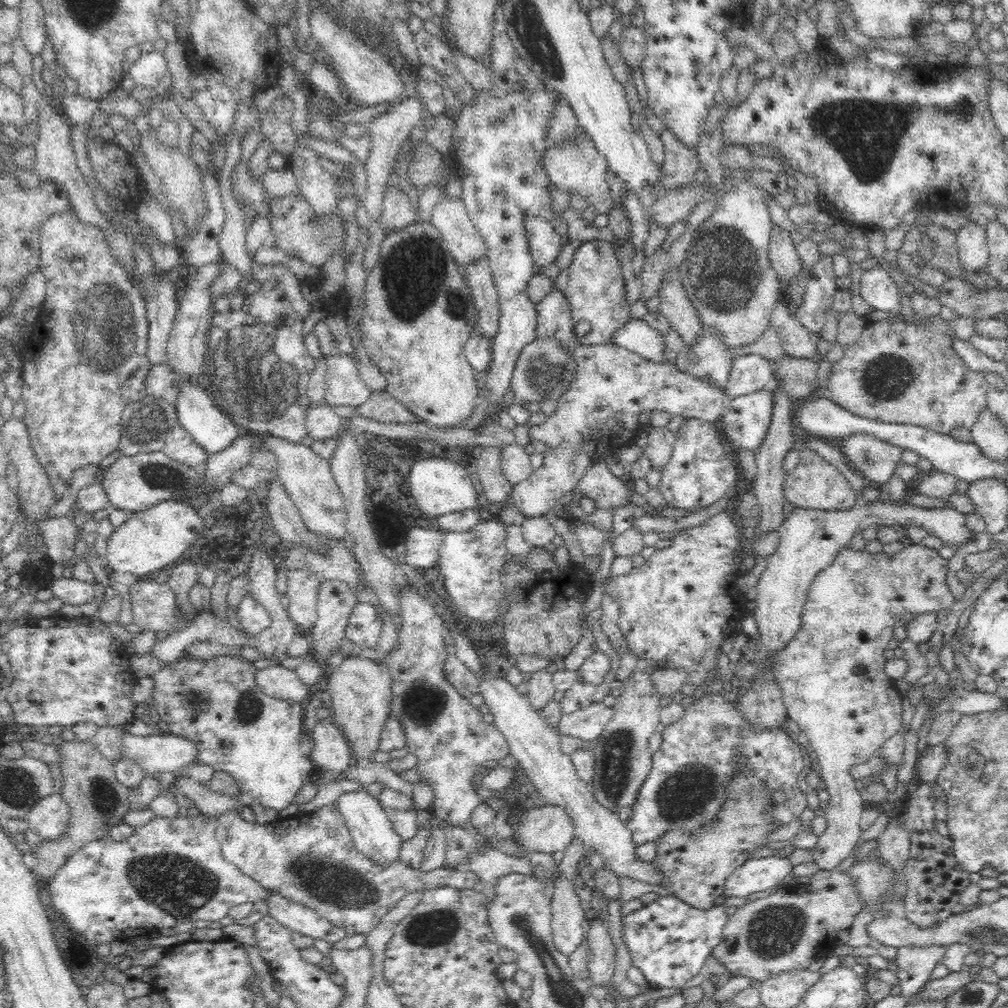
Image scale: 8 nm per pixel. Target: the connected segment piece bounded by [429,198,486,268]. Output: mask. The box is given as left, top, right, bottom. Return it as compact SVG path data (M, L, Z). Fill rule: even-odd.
M441 198L432 208L429 221L440 233L453 259L462 268L478 258L486 259L484 239L468 218L463 201Z

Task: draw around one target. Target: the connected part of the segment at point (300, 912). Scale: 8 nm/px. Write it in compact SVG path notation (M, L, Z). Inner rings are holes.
M270 893L266 898L268 916L280 925L312 939L323 939L332 945L347 937L342 928L328 923L328 920L319 918L319 915L310 908L297 904L278 894Z

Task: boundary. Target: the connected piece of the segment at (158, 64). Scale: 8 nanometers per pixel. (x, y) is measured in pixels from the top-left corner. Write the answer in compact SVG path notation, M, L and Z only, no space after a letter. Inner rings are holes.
M159 47L151 52L143 53L129 70L135 86L144 86L144 88L150 89L156 88L160 80L168 76L168 72L165 57Z

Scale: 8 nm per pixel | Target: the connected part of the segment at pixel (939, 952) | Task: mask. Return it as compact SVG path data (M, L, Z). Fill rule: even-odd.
M898 948L898 956L892 963L900 979L901 995L908 999L916 994L930 980L936 964L945 956L944 948Z

